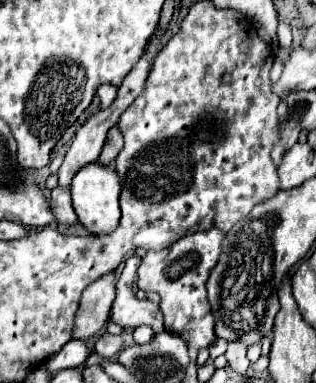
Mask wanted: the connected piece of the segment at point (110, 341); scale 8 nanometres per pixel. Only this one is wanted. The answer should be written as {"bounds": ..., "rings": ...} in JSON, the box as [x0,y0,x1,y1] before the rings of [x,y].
{"bounds":[94,332,124,358],"rings":[[[102,332],[96,342],[94,342],[94,350],[102,356],[102,358],[112,358],[116,356],[120,350],[124,348],[124,342],[120,336],[112,336],[108,332]]]}

